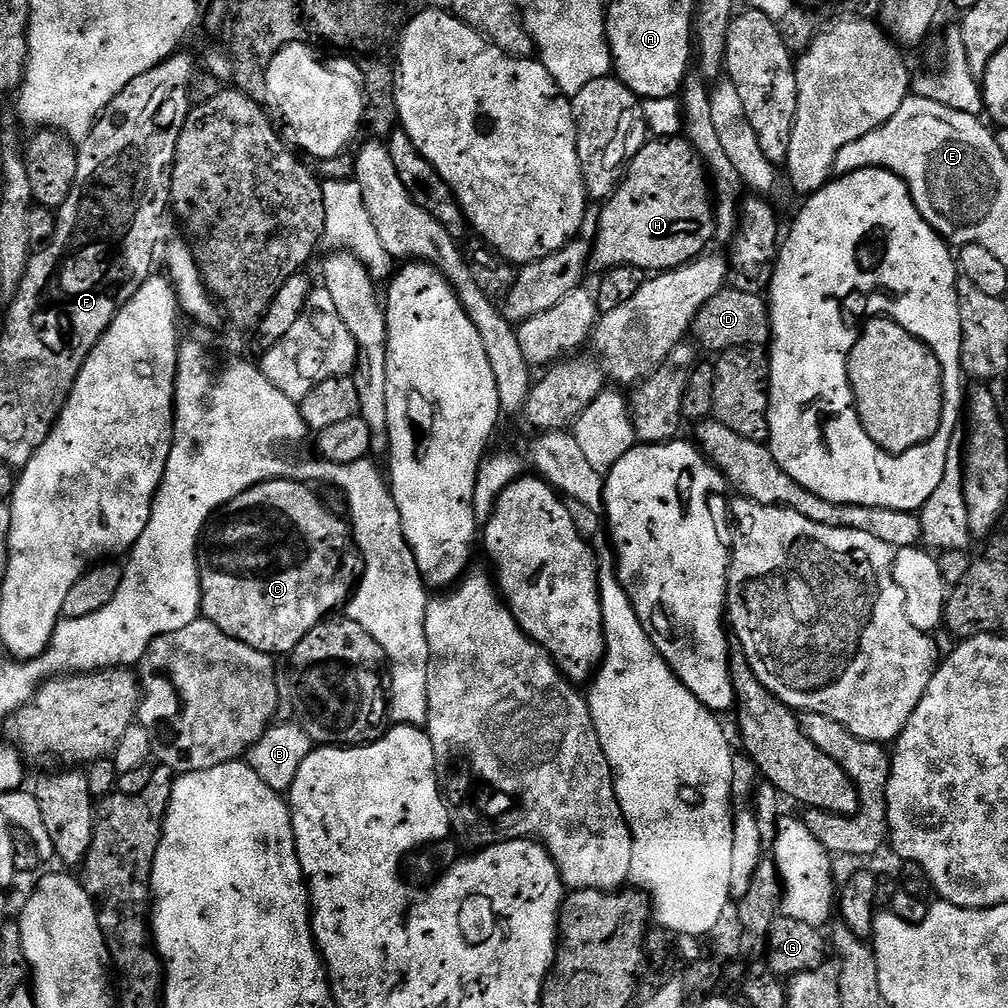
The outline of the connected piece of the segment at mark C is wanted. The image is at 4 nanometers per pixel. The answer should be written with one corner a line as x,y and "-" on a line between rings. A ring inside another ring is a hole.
264,480
260,484
255,484
250,490
238,494
229,504
224,505
216,513
214,519
205,527
204,535
200,537
200,547
198,549
198,559
200,562
200,611
203,619
214,622
222,634
230,634
238,642
246,642
246,646
254,646
254,650
277,654
284,652
290,654
318,626
331,617
335,608
343,609
347,605
362,572
362,557
360,549
356,546
356,540
352,536
352,525
343,515
335,516
318,497
312,492
313,489
307,483
299,480

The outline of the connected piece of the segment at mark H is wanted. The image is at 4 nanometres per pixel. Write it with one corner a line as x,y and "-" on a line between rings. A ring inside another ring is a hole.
683,135
649,139
638,150
638,154
628,166
628,171
616,192
609,200
603,201
600,221
596,224
596,240
590,261
597,273
603,274
609,268
634,266
646,274
671,272
673,268
683,268
693,260
705,255
708,243
718,228
714,211
714,196
710,191
710,181
704,161

